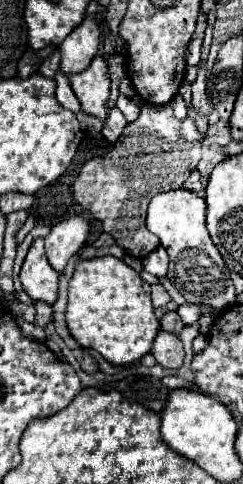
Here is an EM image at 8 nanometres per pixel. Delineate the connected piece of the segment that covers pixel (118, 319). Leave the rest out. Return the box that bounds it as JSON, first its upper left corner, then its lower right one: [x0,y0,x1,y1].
[66,256,160,366]

